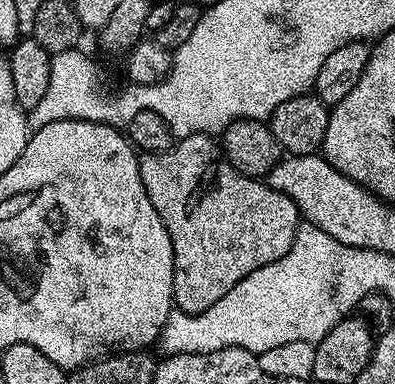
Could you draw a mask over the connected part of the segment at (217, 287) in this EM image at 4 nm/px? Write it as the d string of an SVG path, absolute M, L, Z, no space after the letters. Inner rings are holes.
M193 134L181 139L174 149L163 154L142 154L138 167L140 168L140 180L144 180L144 192L148 192L148 200L152 200L152 208L156 208L156 212L160 216L164 228L168 228L168 236L172 240L174 304L177 309L184 311L184 313L204 314L213 310L214 305L220 300L224 300L224 296L233 294L239 289L244 276L256 272L256 268L264 268L264 264L272 264L276 260L280 260L280 256L284 256L292 248L292 240L300 225L300 215L296 204L292 204L292 200L288 200L288 196L273 190L265 181L249 178L241 174L236 168L232 168L232 164L226 161L219 143L211 135Z

